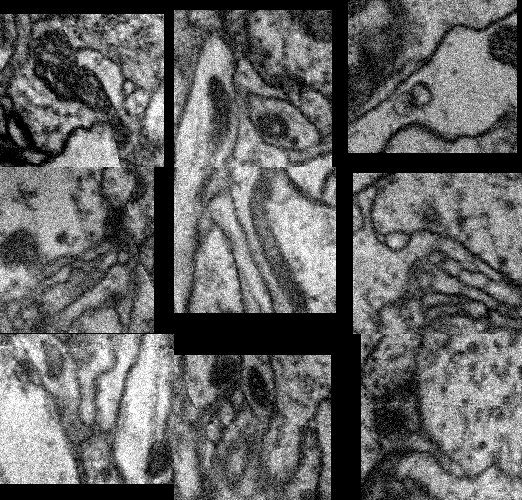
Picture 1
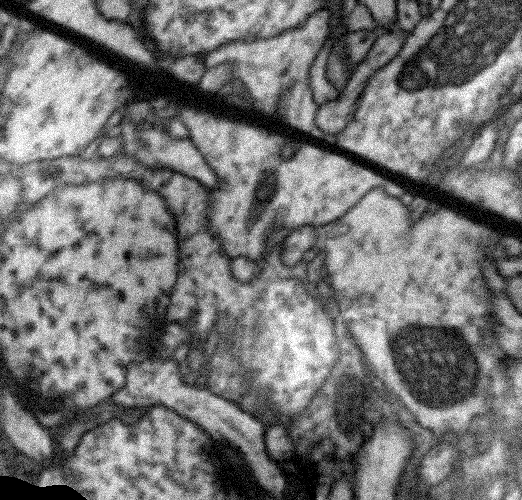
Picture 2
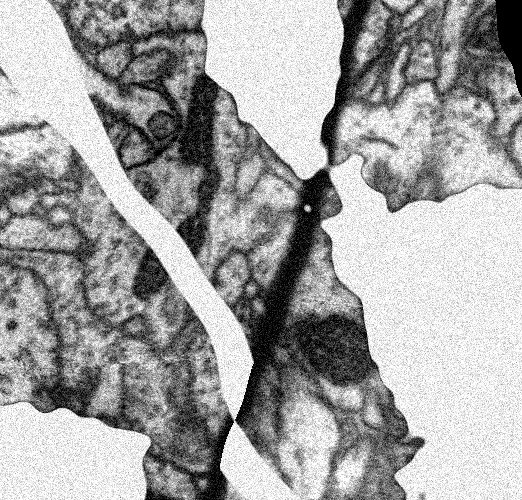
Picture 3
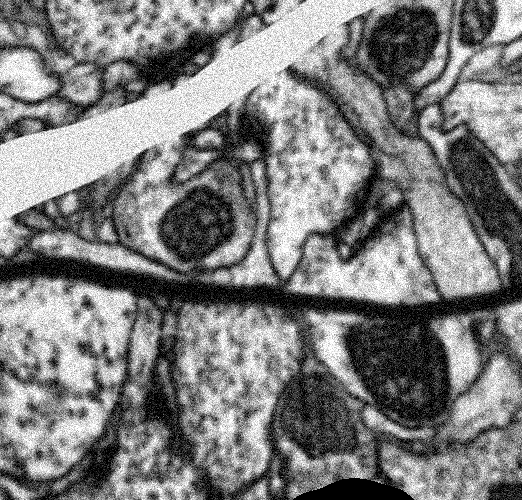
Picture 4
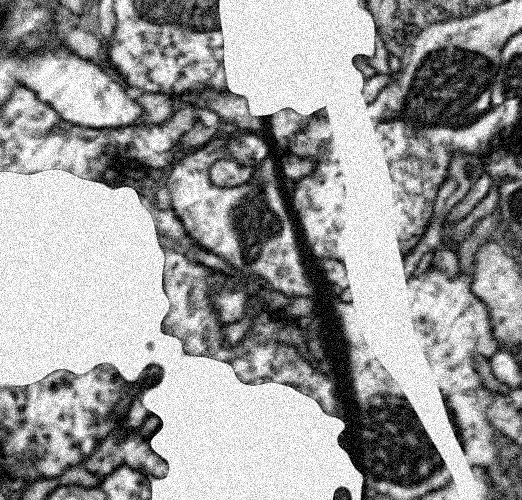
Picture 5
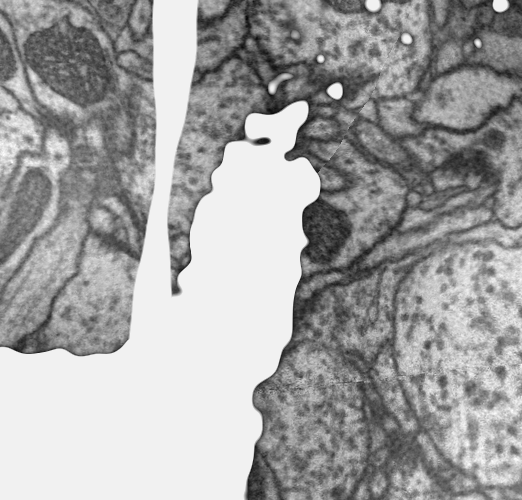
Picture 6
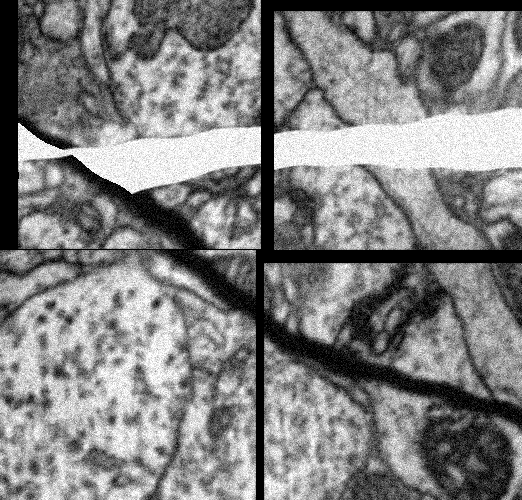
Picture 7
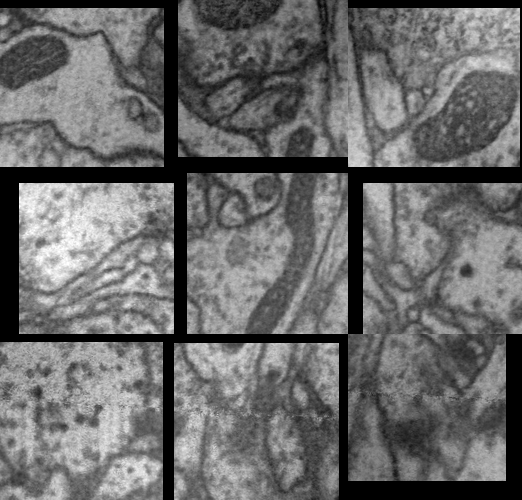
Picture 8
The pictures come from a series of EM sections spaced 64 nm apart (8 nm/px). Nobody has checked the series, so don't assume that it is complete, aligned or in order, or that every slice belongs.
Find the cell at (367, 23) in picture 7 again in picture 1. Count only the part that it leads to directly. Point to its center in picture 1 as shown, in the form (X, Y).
(135, 104)

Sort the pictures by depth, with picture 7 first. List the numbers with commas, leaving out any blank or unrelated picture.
7, 4, 6, 5, 2, 3, 8, 1

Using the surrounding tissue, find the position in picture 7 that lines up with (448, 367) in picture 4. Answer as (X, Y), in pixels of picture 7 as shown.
(509, 454)

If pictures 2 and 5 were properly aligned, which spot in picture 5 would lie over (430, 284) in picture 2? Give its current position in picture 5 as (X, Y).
(369, 366)

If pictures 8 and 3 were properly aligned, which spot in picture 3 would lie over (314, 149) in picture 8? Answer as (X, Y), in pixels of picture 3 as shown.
(219, 97)

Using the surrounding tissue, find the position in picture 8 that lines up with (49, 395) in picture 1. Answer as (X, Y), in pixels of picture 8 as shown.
(467, 445)

